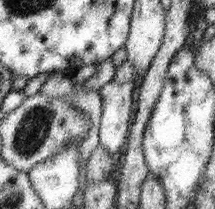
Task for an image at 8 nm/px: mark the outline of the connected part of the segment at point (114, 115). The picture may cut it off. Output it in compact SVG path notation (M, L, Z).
M133 80L104 84L99 90L102 115L99 128L99 144L117 157L126 144L129 128L133 120L132 90L136 88Z

